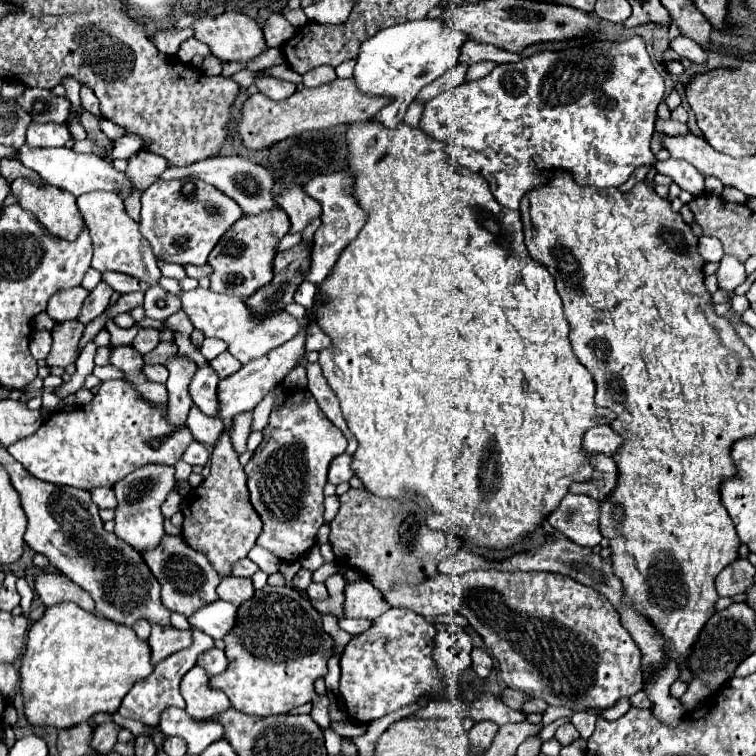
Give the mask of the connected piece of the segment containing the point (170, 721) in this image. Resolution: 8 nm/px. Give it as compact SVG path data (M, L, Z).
M165 708L161 712L159 730L169 736L181 736L187 740L189 754L201 754L209 744L223 738L223 724L211 720L197 720L183 708Z

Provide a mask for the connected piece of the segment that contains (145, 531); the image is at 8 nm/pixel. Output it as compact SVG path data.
M147 464L139 470L133 470L123 480L115 482L113 492L117 496L117 510L115 510L115 534L123 538L127 544L135 546L135 550L151 550L159 544L163 530L163 514L161 504L165 502L167 494L175 488L175 466L163 464Z

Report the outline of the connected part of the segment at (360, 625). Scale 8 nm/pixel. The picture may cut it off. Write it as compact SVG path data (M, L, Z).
M343 618L341 622L339 622L339 628L341 630L345 630L345 632L349 632L349 634L361 634L363 630L367 630L371 626L371 620L351 620L351 618Z

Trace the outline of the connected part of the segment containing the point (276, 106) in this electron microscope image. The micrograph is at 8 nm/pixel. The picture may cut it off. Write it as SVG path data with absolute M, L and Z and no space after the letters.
M335 78L333 82L317 86L317 88L297 90L287 100L271 100L263 94L255 94L247 98L241 106L241 118L237 122L235 134L243 140L247 150L263 150L283 138L299 136L307 130L319 130L319 128L331 128L337 124L371 120L385 104L387 102L379 102L379 98L359 96L351 78L349 80Z

